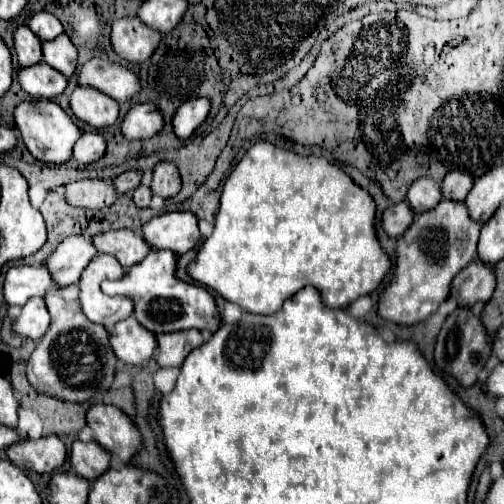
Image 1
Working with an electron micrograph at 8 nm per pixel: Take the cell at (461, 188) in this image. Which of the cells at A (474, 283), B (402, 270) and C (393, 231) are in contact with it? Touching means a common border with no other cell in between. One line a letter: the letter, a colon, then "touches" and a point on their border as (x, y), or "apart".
A: apart
B: touches (452, 200)
C: apart

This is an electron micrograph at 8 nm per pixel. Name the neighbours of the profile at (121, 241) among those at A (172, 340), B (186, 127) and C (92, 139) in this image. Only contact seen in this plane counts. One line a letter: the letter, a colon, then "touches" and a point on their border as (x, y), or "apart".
A: apart
B: apart
C: apart

